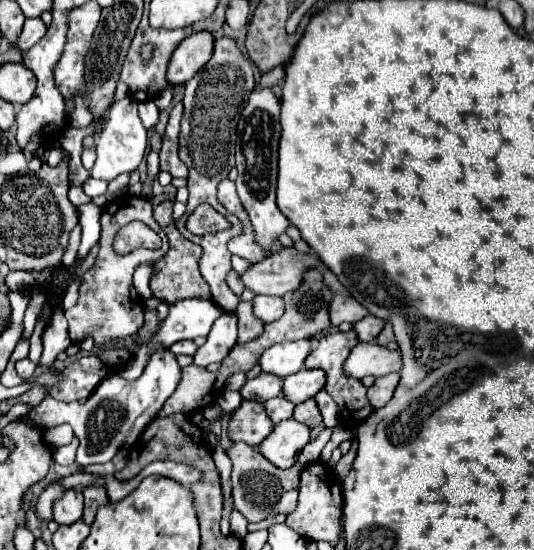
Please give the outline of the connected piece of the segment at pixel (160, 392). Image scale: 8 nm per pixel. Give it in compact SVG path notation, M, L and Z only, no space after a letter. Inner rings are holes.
M158 350L150 356L150 360L144 368L144 374L138 380L126 382L124 378L118 378L118 374L112 374L100 382L100 386L86 400L86 404L58 402L48 394L38 406L34 406L20 420L34 424L34 426L40 424L44 428L52 428L52 426L68 422L80 440L76 462L80 466L104 464L114 458L114 454L120 450L120 446L124 446L124 444L132 446L140 438L140 434L154 420L158 410L170 398L170 394L178 386L180 378L182 378L182 368L178 366L176 356L170 350Z

